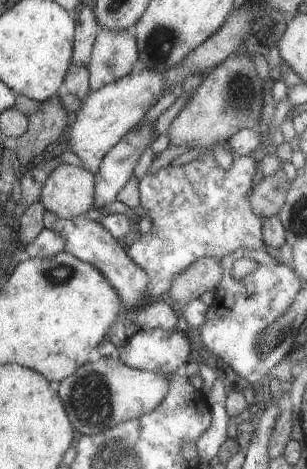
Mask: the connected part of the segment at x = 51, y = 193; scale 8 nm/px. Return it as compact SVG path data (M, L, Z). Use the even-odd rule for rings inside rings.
M63 163L43 183L40 201L59 218L77 218L94 208L95 183L94 174L85 167Z

